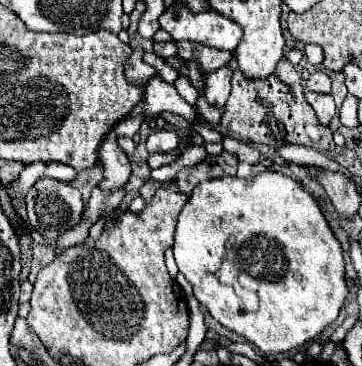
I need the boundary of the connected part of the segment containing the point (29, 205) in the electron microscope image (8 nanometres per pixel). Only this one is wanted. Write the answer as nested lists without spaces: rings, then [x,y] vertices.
[[[42,176],[24,198],[28,220],[46,238],[70,230],[82,214],[82,196],[68,182]]]

